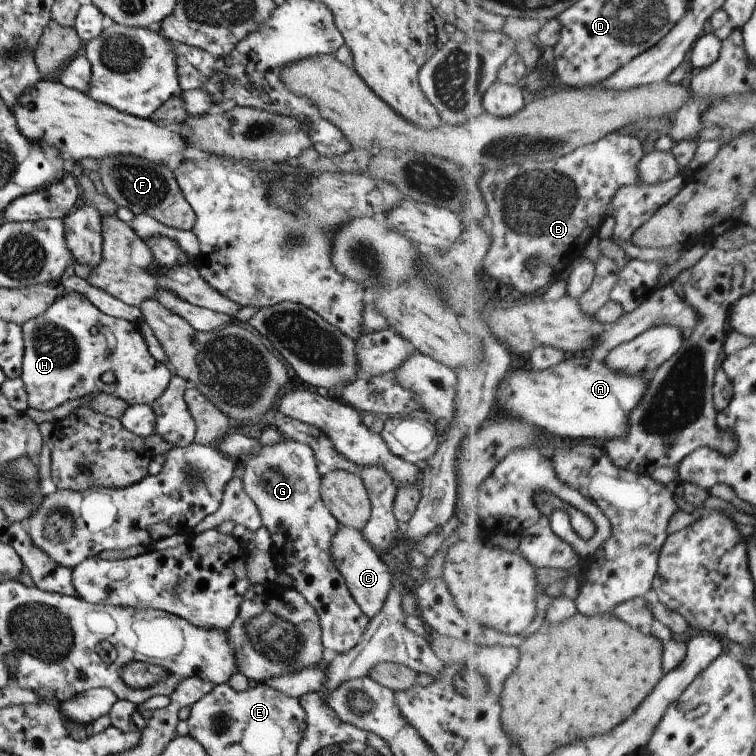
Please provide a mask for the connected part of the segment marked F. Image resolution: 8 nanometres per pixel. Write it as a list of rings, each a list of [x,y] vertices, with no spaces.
[[[108,156],[97,160],[98,174],[104,193],[112,202],[116,202],[118,209],[128,208],[134,214],[145,213],[165,226],[184,231],[192,231],[196,224],[196,214],[182,195],[172,170],[144,158],[136,156]]]

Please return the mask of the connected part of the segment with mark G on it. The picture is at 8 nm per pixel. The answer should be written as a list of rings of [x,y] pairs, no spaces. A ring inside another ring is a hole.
[[[283,438],[274,445],[264,445],[258,450],[260,450],[258,454],[240,459],[239,475],[244,492],[256,504],[263,526],[271,536],[273,547],[269,554],[272,556],[276,567],[292,578],[292,587],[298,590],[306,598],[306,601],[315,608],[321,624],[323,648],[337,653],[348,653],[359,644],[360,638],[369,627],[370,619],[362,614],[360,606],[350,595],[346,580],[338,572],[334,556],[332,556],[332,540],[336,538],[334,534],[338,532],[340,525],[322,501],[322,494],[320,494],[322,477],[318,474],[314,450],[302,442]]]

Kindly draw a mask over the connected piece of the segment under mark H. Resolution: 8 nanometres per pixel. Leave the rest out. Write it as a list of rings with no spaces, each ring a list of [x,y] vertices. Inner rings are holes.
[[[61,293],[44,314],[24,322],[21,328],[25,350],[20,378],[28,406],[38,411],[50,411],[66,401],[101,393],[114,394],[130,406],[152,404],[173,376],[150,355],[144,326],[104,315],[81,293]],[[108,371],[114,373],[115,380],[106,384],[101,377]]]

